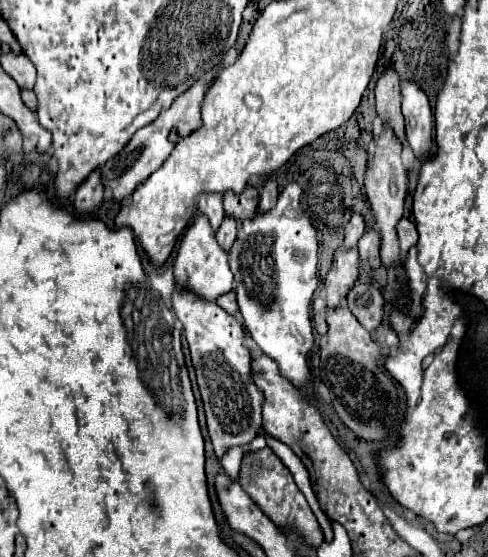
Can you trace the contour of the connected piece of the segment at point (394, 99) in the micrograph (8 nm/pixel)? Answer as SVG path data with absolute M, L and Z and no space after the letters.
M386 68L376 84L376 110L392 130L396 130L396 136L404 140L404 118L400 114L400 78L394 68Z

